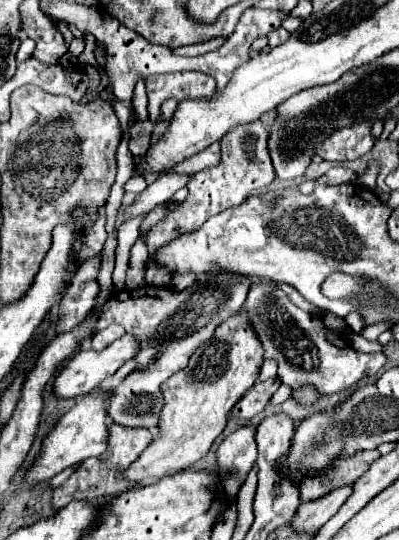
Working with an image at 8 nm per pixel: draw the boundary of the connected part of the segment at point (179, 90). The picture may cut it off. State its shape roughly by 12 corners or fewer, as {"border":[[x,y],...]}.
{"border":[[180,71],[150,75],[150,119],[158,119],[168,97],[178,101],[210,97],[216,81],[210,75]]}

